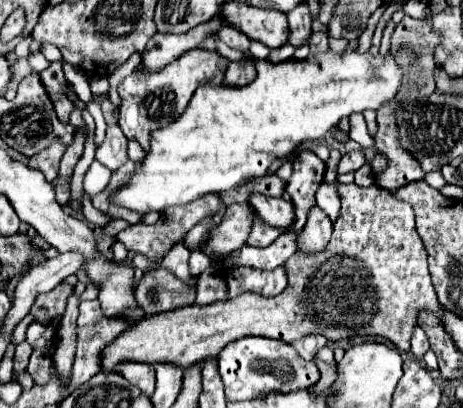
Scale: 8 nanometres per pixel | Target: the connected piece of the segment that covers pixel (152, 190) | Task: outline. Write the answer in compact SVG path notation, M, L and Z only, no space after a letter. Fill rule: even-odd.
M356 49L352 53L326 51L310 55L306 61L258 61L256 71L258 77L246 87L216 87L208 83L196 89L184 115L152 133L150 153L138 165L130 185L116 191L112 201L132 211L160 213L170 205L190 203L206 193L232 189L242 179L262 177L274 159L292 153L304 141L322 139L326 133L336 129L342 117L348 117L350 113L362 113L364 109L380 109L384 103L390 103L404 79L392 51L388 55L372 57L370 53L362 55Z

